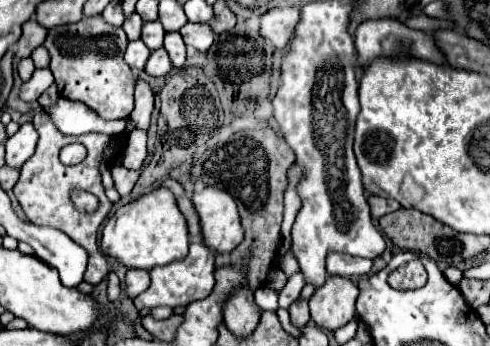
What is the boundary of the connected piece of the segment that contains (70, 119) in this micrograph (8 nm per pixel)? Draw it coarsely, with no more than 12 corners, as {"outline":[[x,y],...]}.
{"outline":[[64,100],[44,108],[66,136],[118,136],[126,120],[100,120],[86,104]]}

